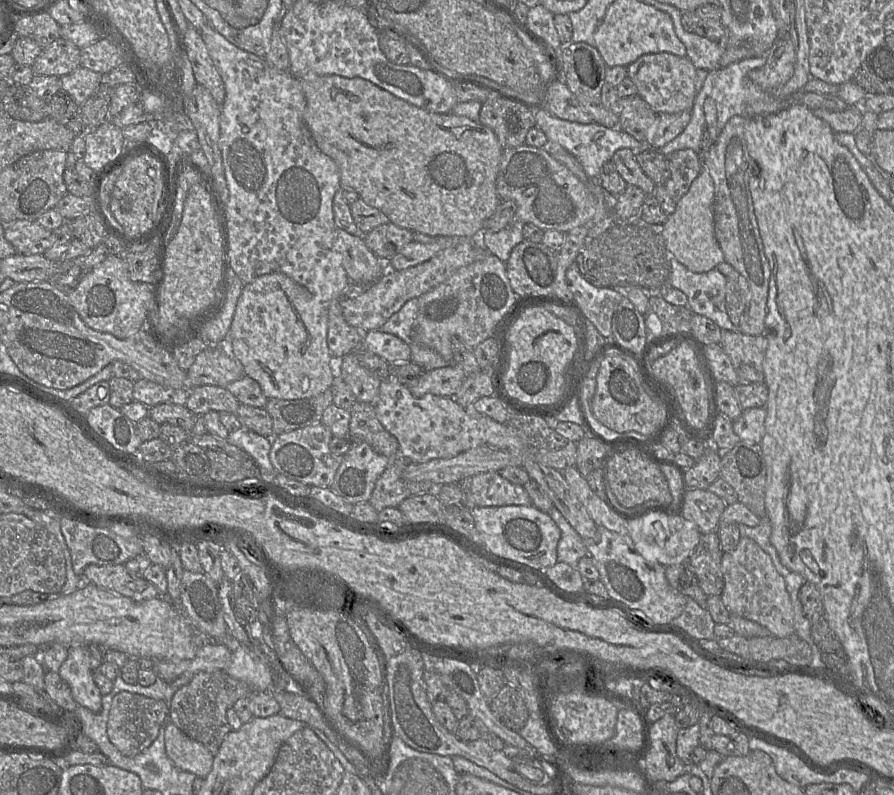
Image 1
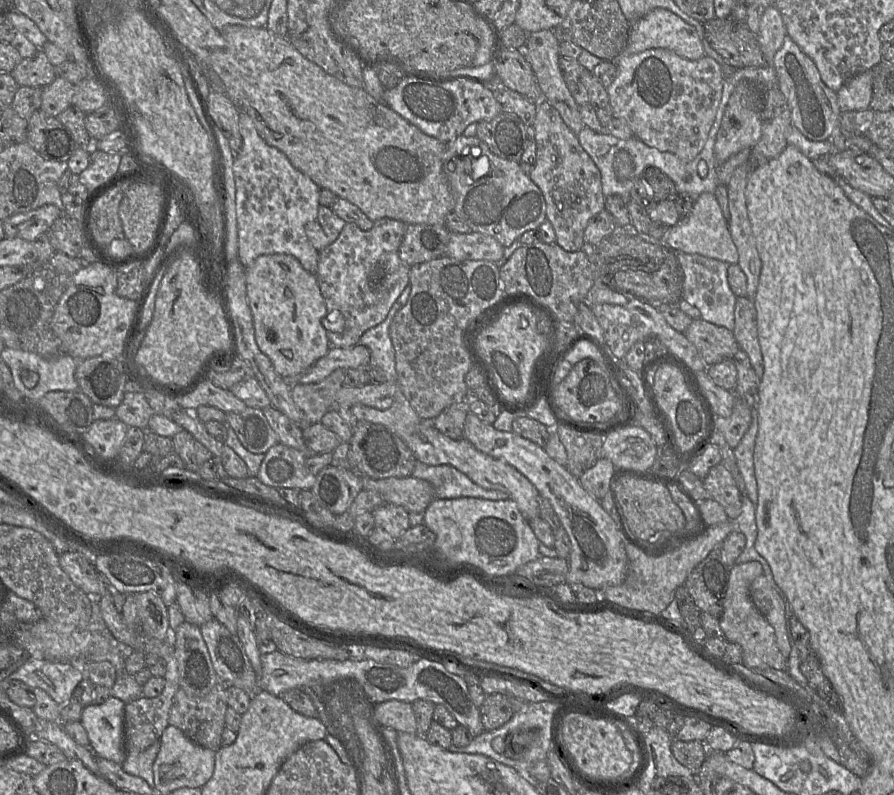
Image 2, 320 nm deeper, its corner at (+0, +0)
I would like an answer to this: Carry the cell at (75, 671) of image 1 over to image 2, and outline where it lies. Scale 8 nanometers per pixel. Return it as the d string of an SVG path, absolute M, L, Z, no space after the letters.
M110 696L102 704L93 703L84 707L80 720L95 756L121 765L127 756L124 737L125 705L122 700Z

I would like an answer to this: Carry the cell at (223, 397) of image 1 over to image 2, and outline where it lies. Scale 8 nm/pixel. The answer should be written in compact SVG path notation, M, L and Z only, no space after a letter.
M247 407L240 413L225 413L230 426L245 449L253 454L265 454L279 442L262 409Z

